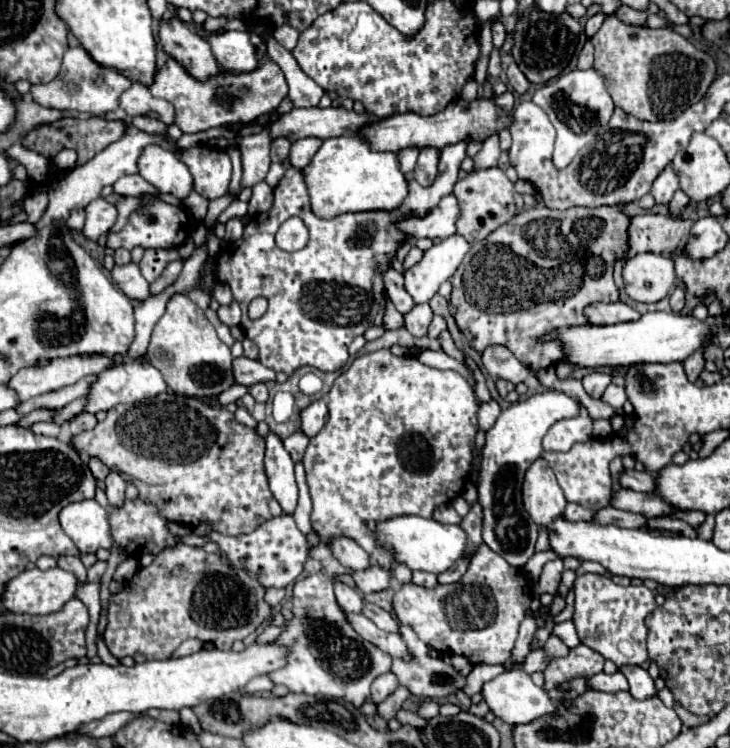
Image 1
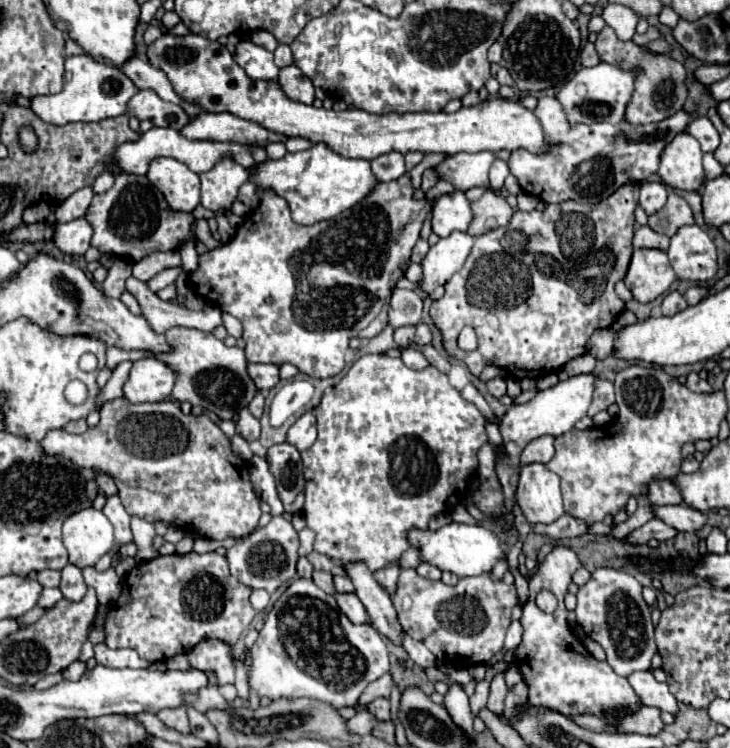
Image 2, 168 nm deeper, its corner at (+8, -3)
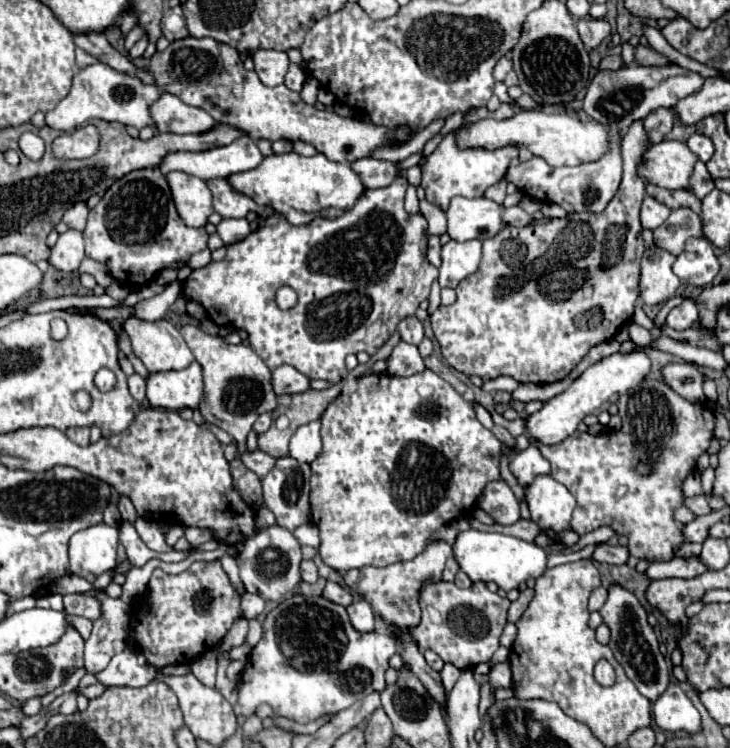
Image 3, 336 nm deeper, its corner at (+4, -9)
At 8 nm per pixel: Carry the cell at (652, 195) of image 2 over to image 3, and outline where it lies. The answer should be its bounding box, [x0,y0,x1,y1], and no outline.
[641,195,671,231]

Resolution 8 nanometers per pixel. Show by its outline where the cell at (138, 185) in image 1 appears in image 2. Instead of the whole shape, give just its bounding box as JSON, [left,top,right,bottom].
[93,171,115,193]

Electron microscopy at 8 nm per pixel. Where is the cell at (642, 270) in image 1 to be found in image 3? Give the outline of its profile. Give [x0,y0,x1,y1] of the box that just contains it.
[641,245,681,305]

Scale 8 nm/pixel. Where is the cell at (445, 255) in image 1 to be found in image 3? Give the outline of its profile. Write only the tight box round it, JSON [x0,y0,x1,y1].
[439,241,481,289]

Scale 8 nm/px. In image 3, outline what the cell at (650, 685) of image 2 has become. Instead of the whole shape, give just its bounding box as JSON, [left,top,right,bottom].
[653,685,701,731]

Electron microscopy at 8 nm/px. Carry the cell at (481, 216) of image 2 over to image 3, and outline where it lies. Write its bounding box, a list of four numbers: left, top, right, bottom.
[503,207,533,227]

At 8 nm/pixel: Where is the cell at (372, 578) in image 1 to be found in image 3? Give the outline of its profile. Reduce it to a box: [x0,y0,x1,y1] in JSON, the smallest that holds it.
[323,581,353,607]

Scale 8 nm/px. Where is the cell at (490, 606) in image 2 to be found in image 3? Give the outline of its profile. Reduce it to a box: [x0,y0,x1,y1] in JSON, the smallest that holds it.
[411,581,509,669]

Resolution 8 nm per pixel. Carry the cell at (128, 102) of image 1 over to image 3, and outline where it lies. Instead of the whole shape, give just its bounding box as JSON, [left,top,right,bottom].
[151,93,219,135]

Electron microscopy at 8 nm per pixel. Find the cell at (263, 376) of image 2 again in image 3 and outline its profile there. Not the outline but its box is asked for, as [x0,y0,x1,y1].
[273,365,311,395]

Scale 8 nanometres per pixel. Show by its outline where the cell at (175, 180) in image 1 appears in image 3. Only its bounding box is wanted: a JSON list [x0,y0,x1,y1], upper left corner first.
[167,171,213,227]

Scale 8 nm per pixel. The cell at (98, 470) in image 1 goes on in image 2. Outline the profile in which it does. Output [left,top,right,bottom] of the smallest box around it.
[95,473,117,495]

